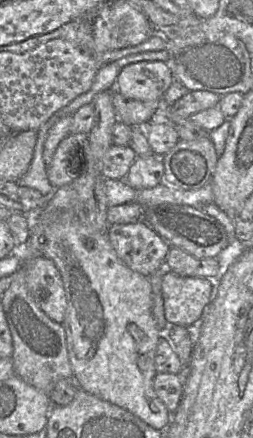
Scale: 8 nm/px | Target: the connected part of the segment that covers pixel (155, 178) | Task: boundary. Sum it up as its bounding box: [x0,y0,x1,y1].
[125,156,165,191]

